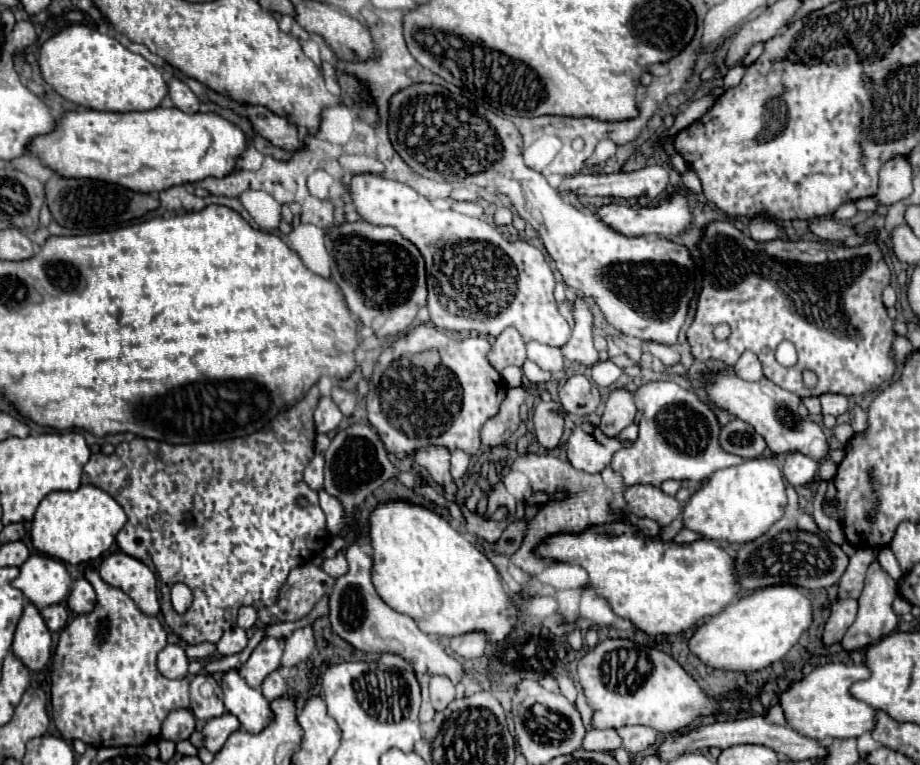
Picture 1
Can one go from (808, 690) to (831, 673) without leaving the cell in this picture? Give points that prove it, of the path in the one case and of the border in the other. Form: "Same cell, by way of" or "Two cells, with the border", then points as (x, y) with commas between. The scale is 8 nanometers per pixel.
Same cell, by way of (818, 677)

